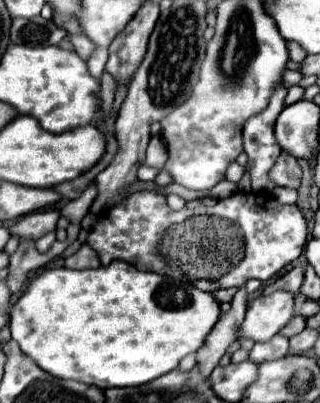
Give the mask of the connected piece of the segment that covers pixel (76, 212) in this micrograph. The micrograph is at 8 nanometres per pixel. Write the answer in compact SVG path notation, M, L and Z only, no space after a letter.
M91 183L91 187L85 189L85 193L81 195L81 199L69 201L69 203L65 203L65 205L61 207L61 215L67 217L71 223L79 225L81 219L89 213L89 207L91 207L95 195L97 195L97 189L95 189L95 183Z

